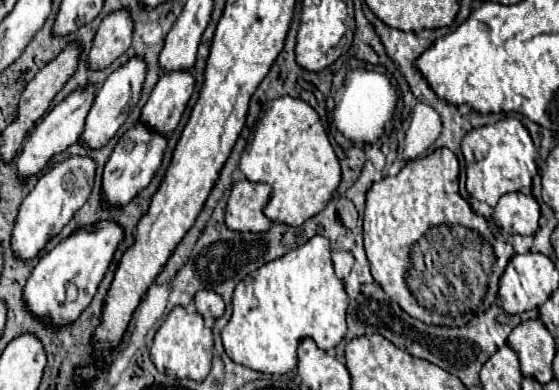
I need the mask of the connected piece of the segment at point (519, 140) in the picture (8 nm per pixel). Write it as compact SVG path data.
M516 117L472 129L462 139L462 155L466 161L466 189L474 199L496 207L498 199L510 191L522 191L526 195L532 191L532 181L539 170L538 153L526 127Z

